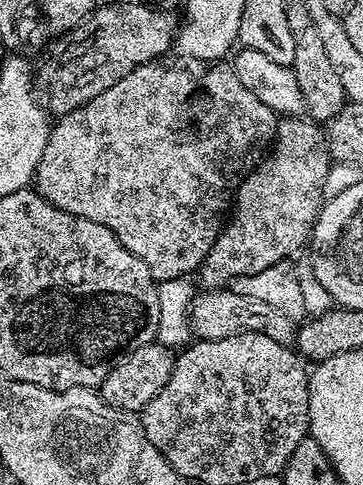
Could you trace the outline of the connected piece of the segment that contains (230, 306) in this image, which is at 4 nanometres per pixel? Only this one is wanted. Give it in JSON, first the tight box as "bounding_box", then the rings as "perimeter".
{"bounding_box":[190,287,296,346],"perimeter":[[[230,287],[202,291],[195,296],[190,306],[190,328],[193,336],[203,341],[215,341],[241,333],[268,335],[268,339],[276,339],[276,343],[281,345],[293,346],[296,341],[296,325],[288,319],[288,315],[283,315],[281,311],[276,311],[276,307],[260,299],[236,295]]]}

